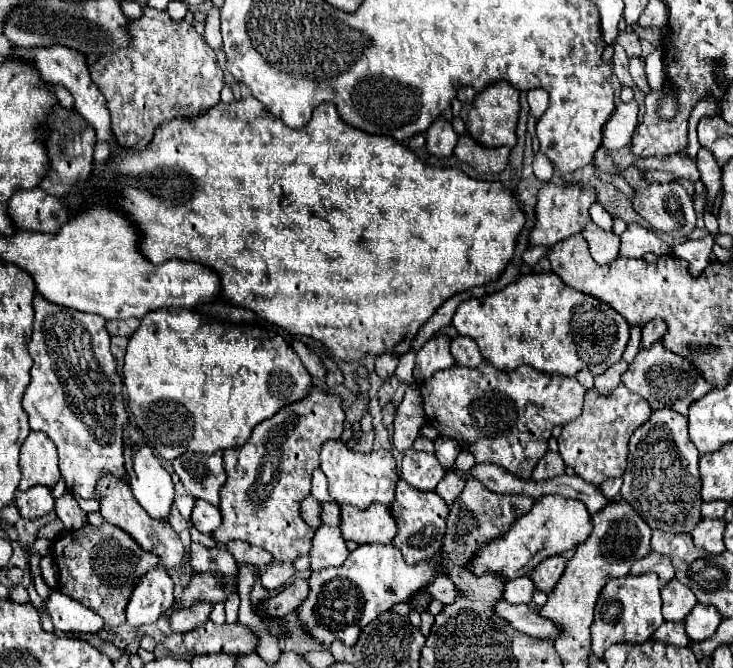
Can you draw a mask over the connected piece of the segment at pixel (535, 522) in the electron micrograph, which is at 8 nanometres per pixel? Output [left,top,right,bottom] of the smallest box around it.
[466,494,592,580]

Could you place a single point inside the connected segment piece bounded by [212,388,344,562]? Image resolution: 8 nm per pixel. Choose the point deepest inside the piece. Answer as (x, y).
(267, 477)

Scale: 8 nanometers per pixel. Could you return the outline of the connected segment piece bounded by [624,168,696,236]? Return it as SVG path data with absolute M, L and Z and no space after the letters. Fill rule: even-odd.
M626 168L624 178L630 182L632 188L636 188L634 210L642 218L646 218L654 230L666 232L670 236L688 236L696 228L696 212L692 208L692 198L684 190L684 186L680 186L678 182L648 184L646 180L642 180L642 176L640 176L640 172L636 172L636 168ZM668 200L670 200L670 206L668 206Z

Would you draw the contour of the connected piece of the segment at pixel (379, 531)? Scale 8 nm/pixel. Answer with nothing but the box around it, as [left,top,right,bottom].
[342,504,398,544]

